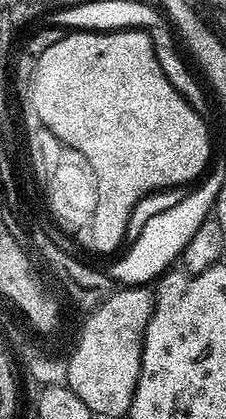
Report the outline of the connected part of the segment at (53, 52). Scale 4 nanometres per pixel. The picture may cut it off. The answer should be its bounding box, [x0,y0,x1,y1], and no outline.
[28,28,209,254]

